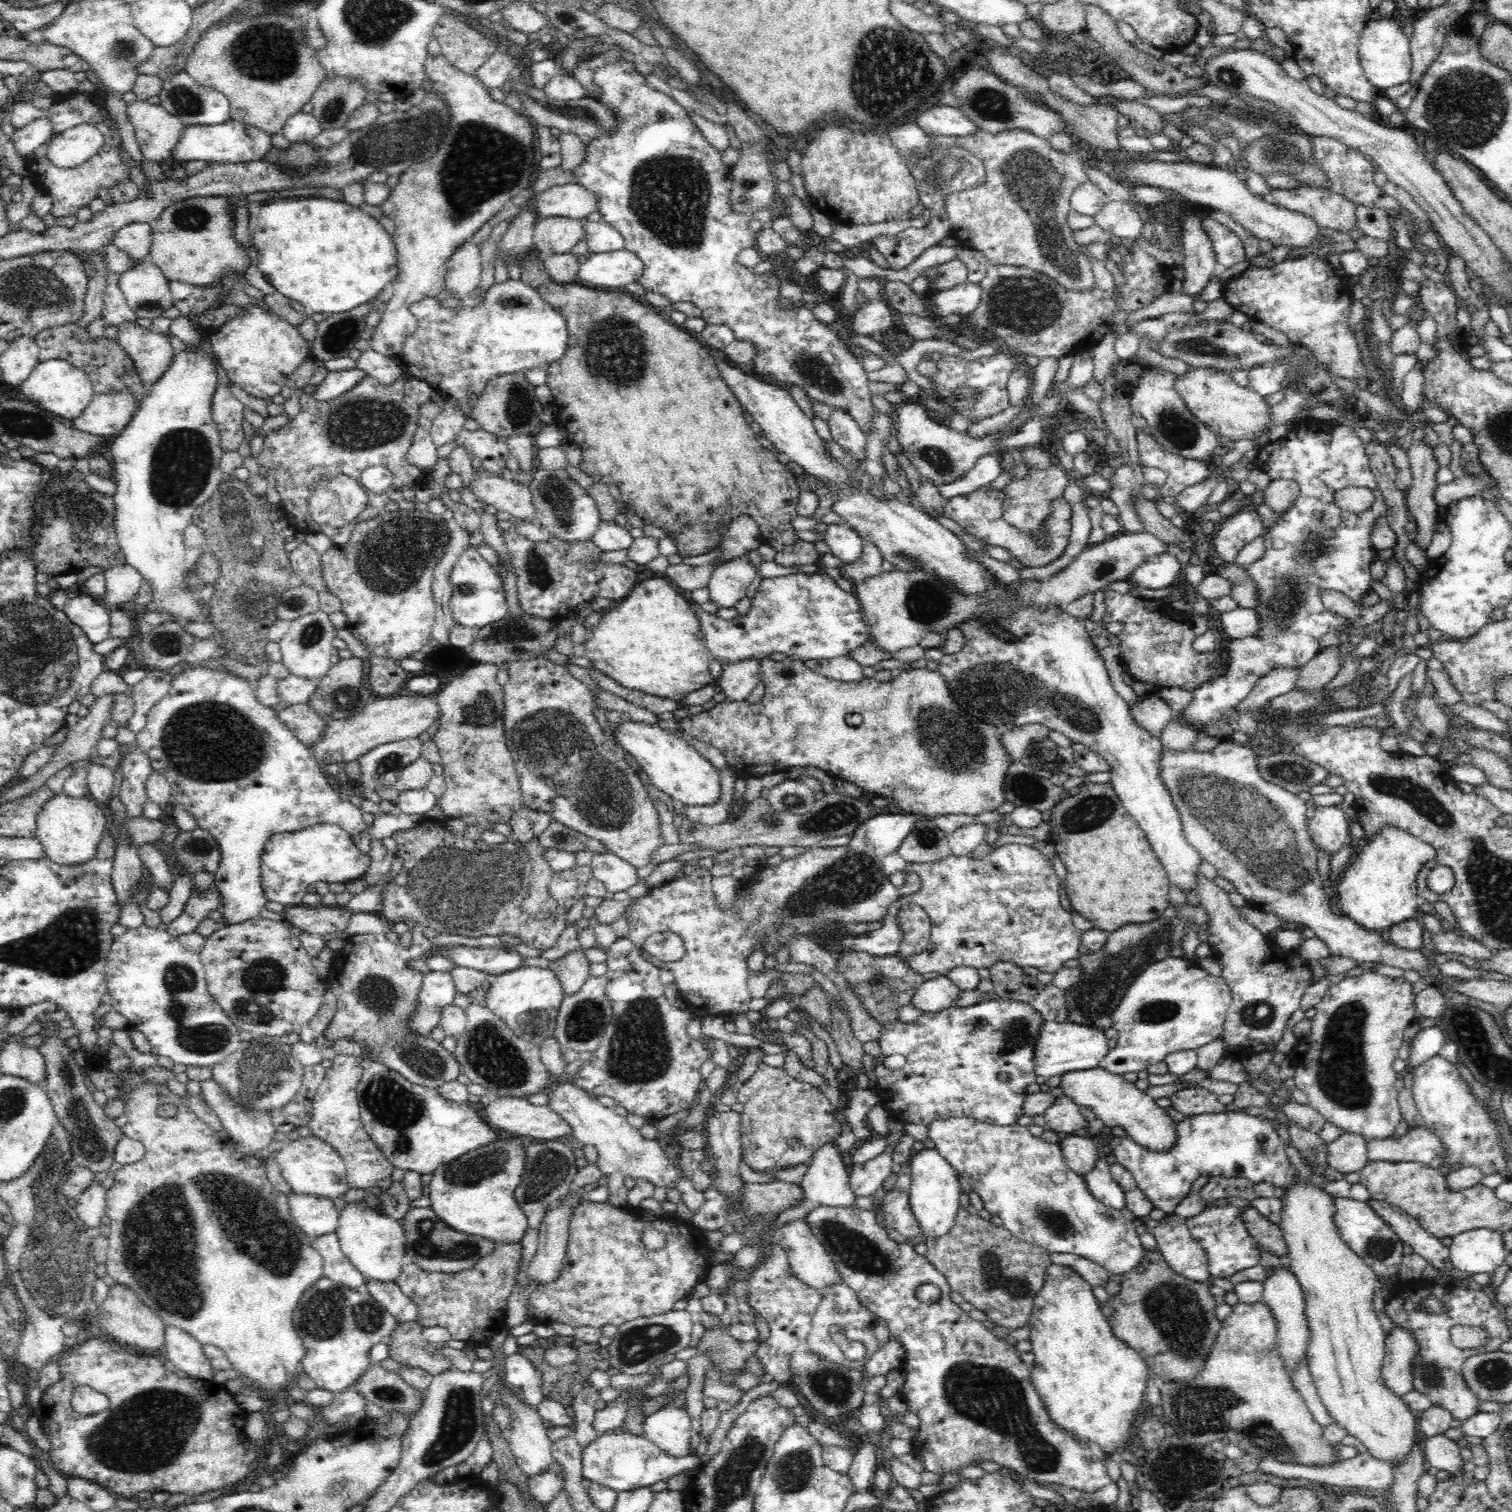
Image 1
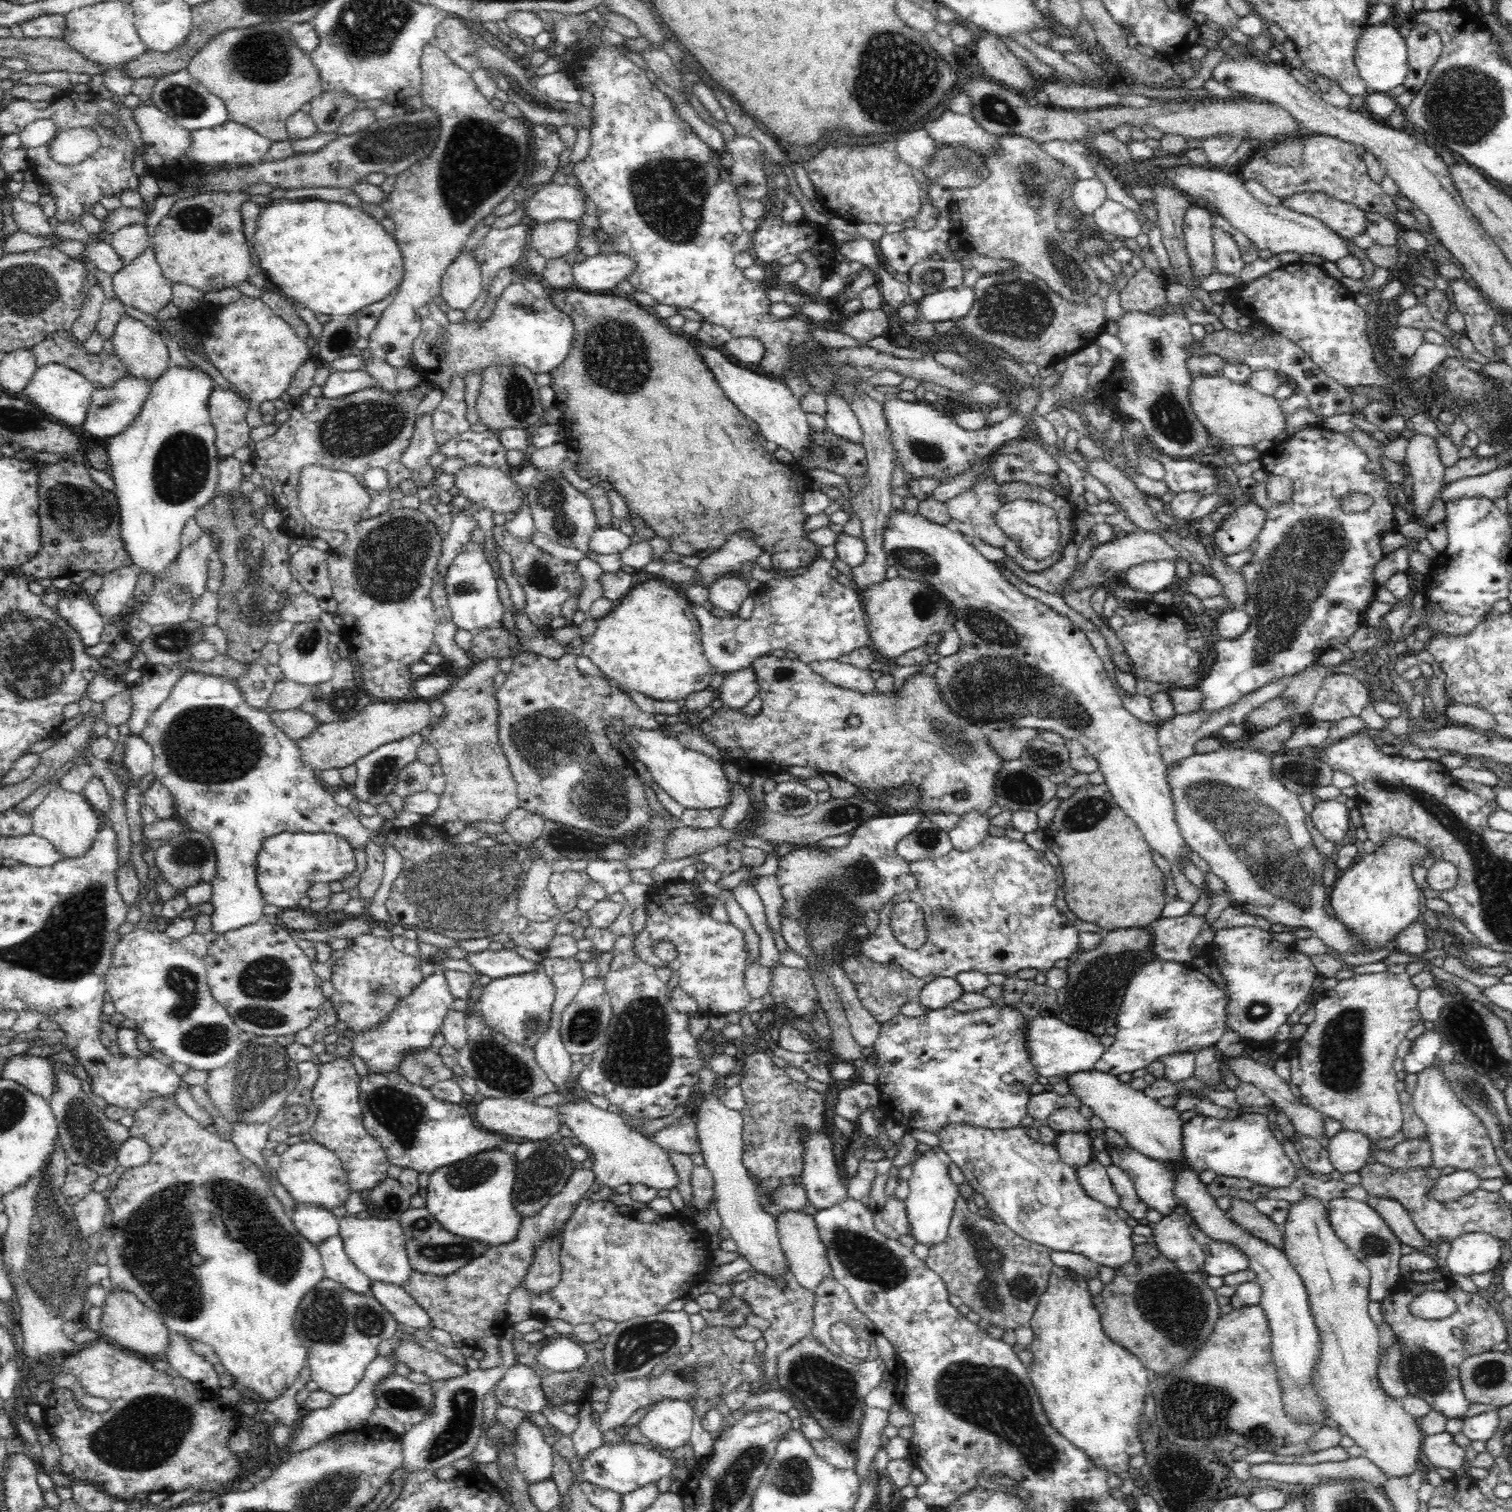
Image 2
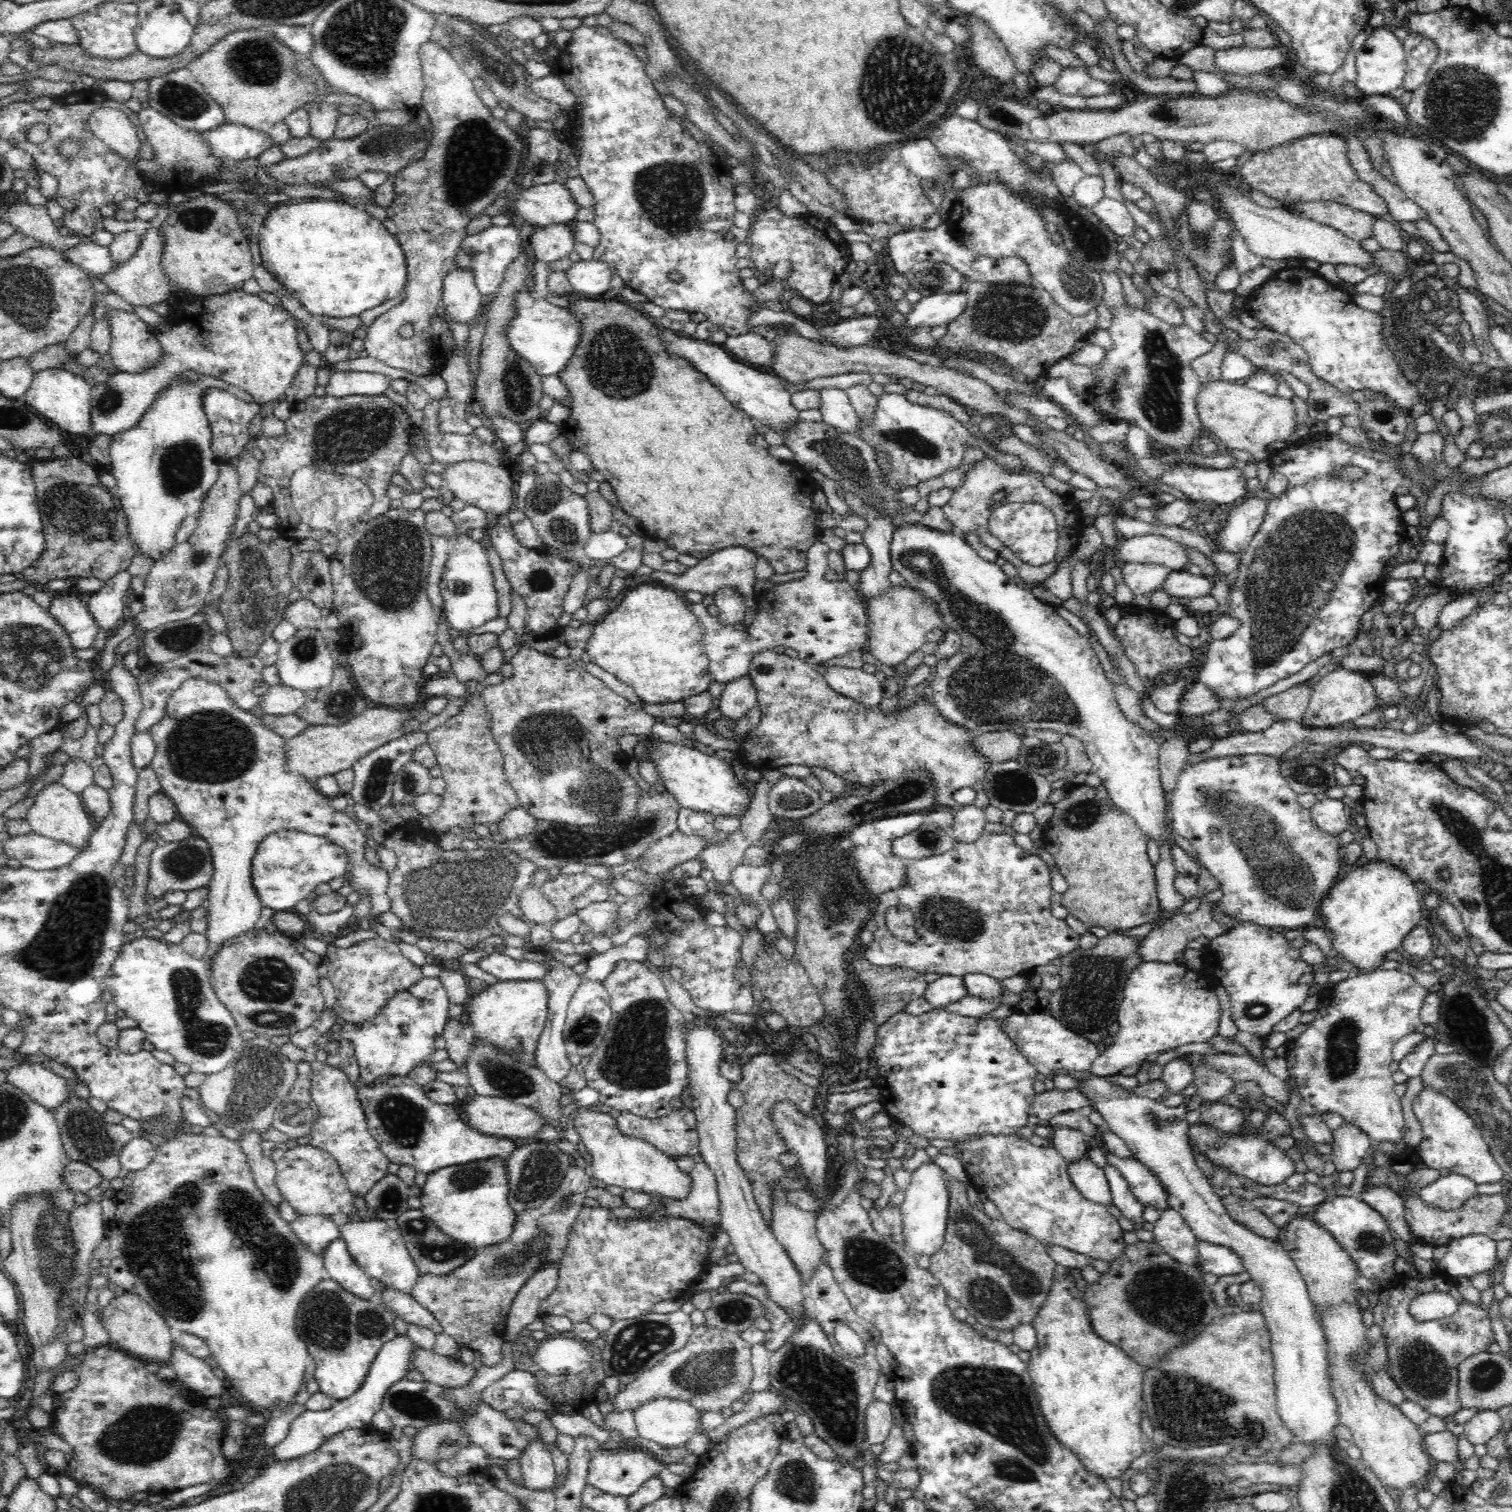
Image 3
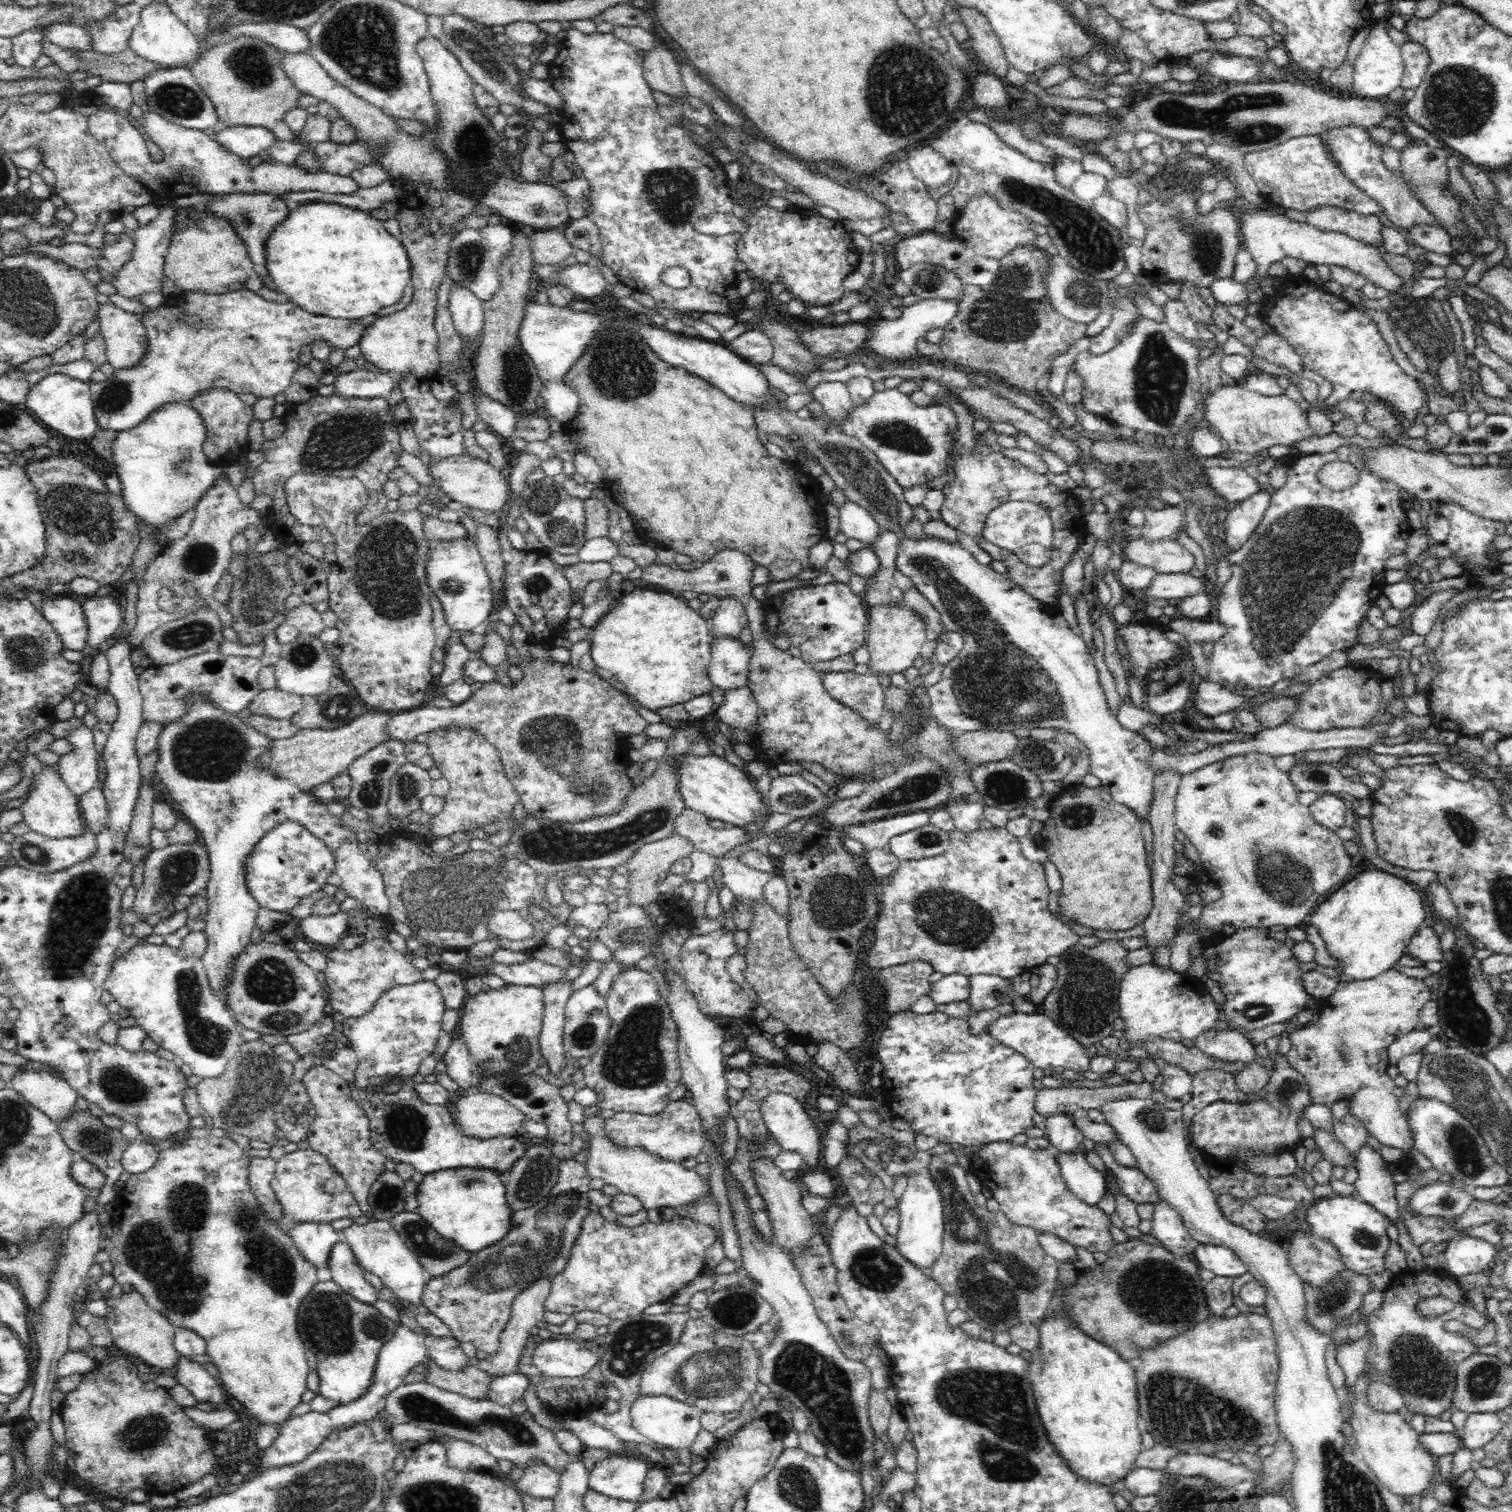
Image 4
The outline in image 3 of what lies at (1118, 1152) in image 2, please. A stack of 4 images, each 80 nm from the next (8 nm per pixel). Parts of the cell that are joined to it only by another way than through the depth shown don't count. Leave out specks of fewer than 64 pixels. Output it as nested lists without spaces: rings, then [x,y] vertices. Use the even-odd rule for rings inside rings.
[[[1102,1146],[1107,1163],[1120,1171],[1124,1177],[1125,1184],[1128,1184],[1129,1192],[1137,1198],[1142,1205],[1155,1206],[1158,1210],[1168,1210],[1168,1201],[1165,1200],[1164,1188],[1161,1188],[1160,1181],[1134,1155],[1128,1158],[1120,1158],[1112,1154]]]

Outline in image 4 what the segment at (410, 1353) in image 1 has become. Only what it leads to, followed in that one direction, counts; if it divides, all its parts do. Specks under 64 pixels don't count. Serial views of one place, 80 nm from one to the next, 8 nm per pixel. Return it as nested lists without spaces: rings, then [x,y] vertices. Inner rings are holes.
[[[428,1356],[423,1363],[426,1366],[425,1382],[440,1388],[446,1392],[464,1396],[472,1400],[489,1400],[490,1384],[493,1379],[477,1366],[466,1366],[464,1370],[451,1372],[444,1370]]]

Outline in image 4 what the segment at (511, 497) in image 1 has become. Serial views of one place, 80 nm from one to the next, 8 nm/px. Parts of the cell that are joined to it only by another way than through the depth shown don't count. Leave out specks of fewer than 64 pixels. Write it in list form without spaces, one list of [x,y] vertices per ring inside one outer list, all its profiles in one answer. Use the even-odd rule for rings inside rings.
[[[457,455],[455,458],[446,458],[440,462],[432,462],[430,475],[434,477],[434,491],[441,491],[450,496],[451,500],[461,502],[465,507],[500,513],[508,511],[510,501],[510,485],[507,472],[494,468],[492,464],[482,458],[466,455]]]

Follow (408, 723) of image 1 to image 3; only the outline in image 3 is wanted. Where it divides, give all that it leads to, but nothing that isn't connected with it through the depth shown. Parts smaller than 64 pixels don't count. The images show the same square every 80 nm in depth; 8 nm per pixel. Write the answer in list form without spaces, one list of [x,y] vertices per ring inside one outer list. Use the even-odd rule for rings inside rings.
[[[365,706],[363,712],[352,716],[350,722],[343,722],[342,725],[309,726],[306,730],[301,731],[300,734],[294,736],[294,738],[288,738],[286,742],[281,744],[281,746],[283,746],[283,754],[285,754],[285,770],[297,776],[302,776],[303,780],[308,781],[309,784],[315,784],[316,780],[322,778],[322,776],[338,774],[342,772],[342,770],[352,767],[359,758],[366,756],[366,754],[376,750],[379,746],[402,737],[402,734],[404,734],[404,731],[402,731],[402,724],[404,724],[406,720],[414,718],[414,715],[412,715],[414,709],[421,708],[422,706],[413,707],[412,710],[390,710],[385,706]]]

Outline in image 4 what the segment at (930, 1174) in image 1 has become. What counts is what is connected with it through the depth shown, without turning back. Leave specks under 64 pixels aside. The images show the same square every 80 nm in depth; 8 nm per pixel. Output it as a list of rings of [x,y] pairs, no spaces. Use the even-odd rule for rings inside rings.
[[[928,1170],[914,1173],[907,1182],[907,1187],[899,1200],[900,1228],[898,1230],[896,1249],[900,1256],[912,1262],[916,1268],[931,1268],[936,1258],[942,1254],[945,1230],[944,1201],[940,1189],[932,1181]]]

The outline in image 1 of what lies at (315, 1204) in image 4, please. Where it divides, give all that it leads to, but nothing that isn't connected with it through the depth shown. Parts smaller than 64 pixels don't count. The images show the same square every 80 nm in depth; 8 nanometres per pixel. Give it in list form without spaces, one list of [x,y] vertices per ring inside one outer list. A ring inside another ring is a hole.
[[[313,1134],[298,1140],[285,1141],[282,1150],[277,1152],[277,1162],[281,1174],[297,1196],[316,1196],[334,1200],[350,1188],[344,1159],[328,1142],[316,1138]]]

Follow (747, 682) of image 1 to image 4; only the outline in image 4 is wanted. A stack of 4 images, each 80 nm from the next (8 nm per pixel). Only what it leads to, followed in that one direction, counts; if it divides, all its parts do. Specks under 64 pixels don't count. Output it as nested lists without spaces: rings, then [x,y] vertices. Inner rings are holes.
[[[748,685],[724,693],[723,703],[718,707],[718,718],[732,728],[756,726],[758,707],[752,689]]]

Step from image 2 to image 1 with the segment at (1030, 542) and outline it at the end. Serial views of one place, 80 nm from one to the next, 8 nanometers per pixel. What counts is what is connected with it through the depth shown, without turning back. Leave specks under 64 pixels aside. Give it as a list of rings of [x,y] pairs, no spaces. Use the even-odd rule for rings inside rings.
[[[1020,451],[1013,452],[1012,458],[1016,464],[1024,462],[1029,465],[1029,470],[1026,476],[1012,480],[1011,483],[1006,484],[1003,488],[1004,493],[1006,493],[1006,500],[1002,505],[1005,522],[1021,535],[1044,542],[1047,534],[1047,523],[1050,515],[1054,513],[1052,511],[1052,500],[1064,496],[1064,490],[1066,490],[1068,482],[1071,482],[1072,479],[1069,476],[1069,472],[1060,465],[1055,464],[1048,468],[1038,469],[1026,462]]]

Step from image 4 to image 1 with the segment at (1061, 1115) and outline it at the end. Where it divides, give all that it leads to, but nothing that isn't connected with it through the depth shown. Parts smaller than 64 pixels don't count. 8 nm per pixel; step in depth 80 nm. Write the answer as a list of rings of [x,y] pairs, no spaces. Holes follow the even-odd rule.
[[[1084,1133],[1062,1136],[1059,1146],[1062,1148],[1066,1166],[1080,1176],[1092,1170],[1105,1151],[1103,1142]]]

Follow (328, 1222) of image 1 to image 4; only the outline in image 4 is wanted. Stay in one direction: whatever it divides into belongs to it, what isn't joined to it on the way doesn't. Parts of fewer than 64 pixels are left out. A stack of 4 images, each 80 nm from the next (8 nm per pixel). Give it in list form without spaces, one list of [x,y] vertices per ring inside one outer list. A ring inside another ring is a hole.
[[[302,1223],[289,1230],[298,1252],[316,1270],[329,1268],[328,1261],[332,1247],[341,1239],[331,1223]]]

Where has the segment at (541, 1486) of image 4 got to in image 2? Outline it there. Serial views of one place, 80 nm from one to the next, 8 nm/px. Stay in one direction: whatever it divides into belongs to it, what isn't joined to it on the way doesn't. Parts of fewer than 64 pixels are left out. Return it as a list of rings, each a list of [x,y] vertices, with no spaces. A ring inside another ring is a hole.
[[[524,1417],[513,1434],[515,1463],[531,1485],[552,1478],[553,1445],[546,1442],[542,1429]]]

